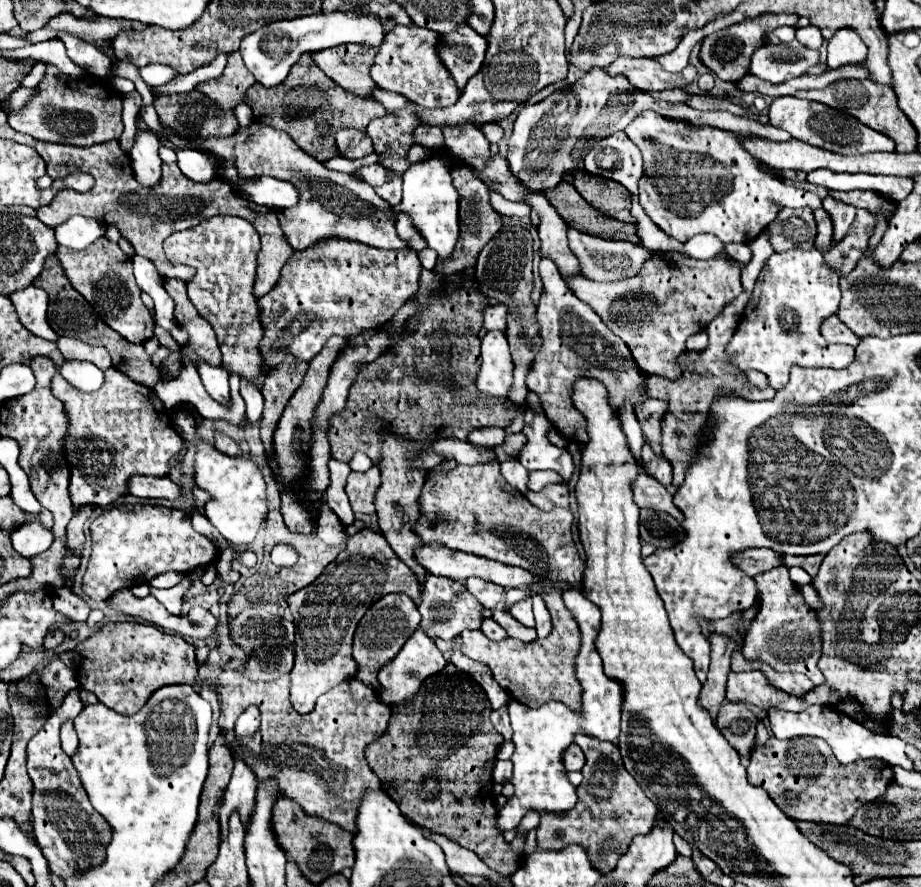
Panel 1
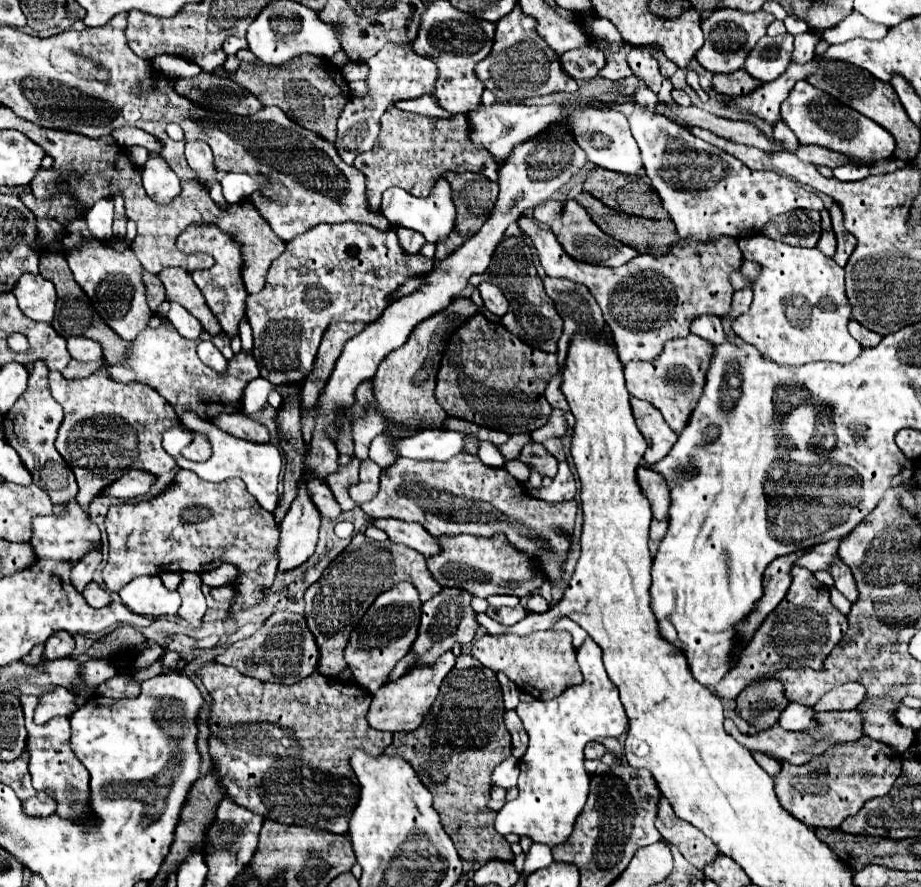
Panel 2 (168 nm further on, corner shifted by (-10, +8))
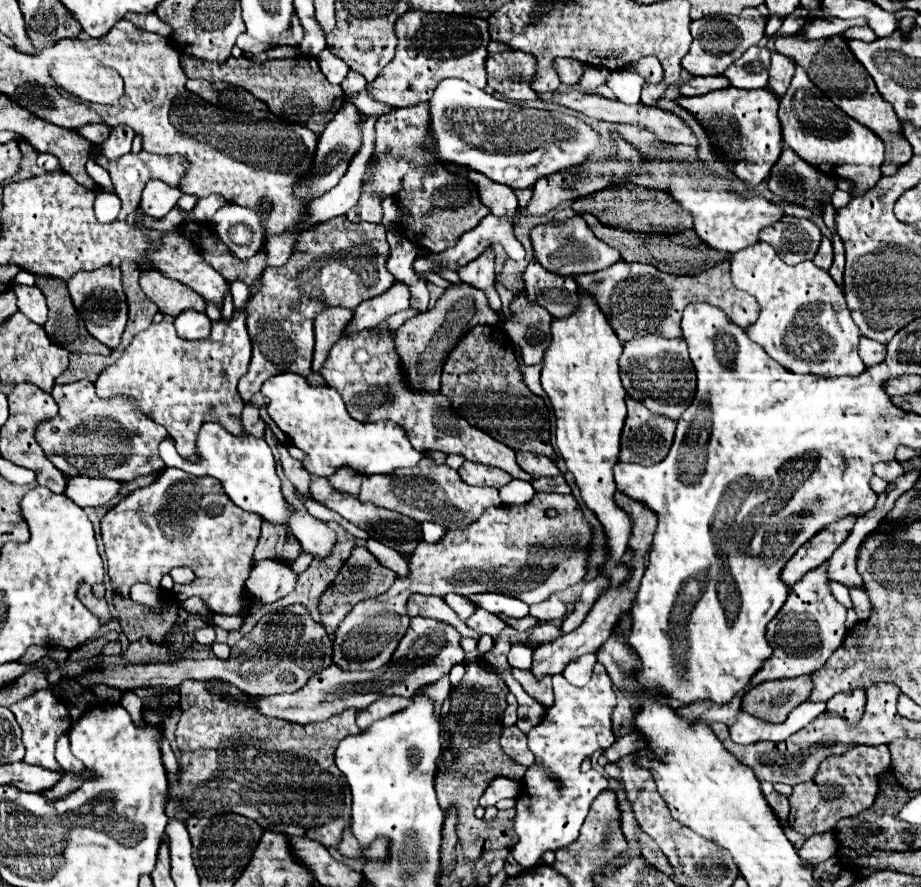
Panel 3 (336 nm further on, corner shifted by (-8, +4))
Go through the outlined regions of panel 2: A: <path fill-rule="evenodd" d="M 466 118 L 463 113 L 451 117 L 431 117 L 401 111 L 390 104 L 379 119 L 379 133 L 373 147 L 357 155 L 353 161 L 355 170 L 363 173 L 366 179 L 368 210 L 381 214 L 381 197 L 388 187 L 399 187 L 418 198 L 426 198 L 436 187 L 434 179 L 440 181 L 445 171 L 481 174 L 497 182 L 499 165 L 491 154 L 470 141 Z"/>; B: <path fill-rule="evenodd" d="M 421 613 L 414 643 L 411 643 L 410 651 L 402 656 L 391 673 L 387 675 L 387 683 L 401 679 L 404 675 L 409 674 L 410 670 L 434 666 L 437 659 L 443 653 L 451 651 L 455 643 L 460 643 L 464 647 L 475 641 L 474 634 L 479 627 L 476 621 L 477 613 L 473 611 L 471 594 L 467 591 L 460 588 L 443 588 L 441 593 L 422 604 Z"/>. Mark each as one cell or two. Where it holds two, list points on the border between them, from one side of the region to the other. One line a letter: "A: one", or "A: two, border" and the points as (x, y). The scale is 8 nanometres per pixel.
A: one
B: one

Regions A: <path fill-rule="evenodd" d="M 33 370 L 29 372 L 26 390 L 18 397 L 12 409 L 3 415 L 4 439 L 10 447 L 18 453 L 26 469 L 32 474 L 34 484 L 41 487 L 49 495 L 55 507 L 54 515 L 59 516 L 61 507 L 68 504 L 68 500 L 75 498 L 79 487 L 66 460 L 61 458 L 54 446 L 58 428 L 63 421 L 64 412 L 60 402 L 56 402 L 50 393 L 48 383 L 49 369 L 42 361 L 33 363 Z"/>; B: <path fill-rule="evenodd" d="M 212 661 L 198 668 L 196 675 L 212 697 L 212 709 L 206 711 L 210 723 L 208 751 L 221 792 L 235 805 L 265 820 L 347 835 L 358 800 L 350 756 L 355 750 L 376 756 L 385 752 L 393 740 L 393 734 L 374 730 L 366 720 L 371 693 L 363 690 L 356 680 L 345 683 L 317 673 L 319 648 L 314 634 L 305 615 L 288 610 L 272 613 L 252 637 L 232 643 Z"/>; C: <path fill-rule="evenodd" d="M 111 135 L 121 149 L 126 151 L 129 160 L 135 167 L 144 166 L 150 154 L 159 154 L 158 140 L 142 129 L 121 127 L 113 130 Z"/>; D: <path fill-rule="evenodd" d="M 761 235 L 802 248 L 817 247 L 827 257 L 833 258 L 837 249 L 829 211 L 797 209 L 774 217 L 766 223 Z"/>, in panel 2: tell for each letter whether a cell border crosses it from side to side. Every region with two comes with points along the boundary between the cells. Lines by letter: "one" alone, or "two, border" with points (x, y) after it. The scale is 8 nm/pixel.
A: one
B: two, border (213, 662), (233, 666), (241, 673), (257, 680), (282, 684), (291, 684), (316, 672)
C: two, border (126, 151), (133, 144), (139, 144), (150, 153)
D: two, border (820, 212), (820, 236), (816, 246)

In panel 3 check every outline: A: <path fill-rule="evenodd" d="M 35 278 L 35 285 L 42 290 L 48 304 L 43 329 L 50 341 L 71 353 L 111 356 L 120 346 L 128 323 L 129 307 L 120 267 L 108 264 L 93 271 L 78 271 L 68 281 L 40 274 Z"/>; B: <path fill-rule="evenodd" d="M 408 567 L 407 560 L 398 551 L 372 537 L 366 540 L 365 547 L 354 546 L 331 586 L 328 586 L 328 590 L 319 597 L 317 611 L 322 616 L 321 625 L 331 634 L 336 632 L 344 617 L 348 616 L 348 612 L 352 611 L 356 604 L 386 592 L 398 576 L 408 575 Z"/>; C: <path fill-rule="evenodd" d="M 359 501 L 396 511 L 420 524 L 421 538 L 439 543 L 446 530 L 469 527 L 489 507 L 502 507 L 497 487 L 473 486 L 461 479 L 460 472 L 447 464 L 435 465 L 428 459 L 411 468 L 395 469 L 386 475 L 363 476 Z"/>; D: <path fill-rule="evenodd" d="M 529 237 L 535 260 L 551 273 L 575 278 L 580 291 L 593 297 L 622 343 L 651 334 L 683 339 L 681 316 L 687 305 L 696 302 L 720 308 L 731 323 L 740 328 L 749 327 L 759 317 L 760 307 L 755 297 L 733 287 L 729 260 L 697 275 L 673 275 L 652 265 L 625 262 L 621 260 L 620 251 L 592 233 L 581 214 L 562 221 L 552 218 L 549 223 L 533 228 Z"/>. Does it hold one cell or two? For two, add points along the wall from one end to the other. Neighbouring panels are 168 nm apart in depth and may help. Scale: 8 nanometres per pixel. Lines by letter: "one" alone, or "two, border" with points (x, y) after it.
A: two, border (67, 281), (68, 293), (83, 325), (93, 337), (112, 350)
B: two, border (366, 546), (382, 564), (399, 575)
C: two, border (420, 524), (425, 521), (431, 521), (441, 524), (446, 529)
D: two, border (620, 260), (606, 268), (580, 273), (575, 277)

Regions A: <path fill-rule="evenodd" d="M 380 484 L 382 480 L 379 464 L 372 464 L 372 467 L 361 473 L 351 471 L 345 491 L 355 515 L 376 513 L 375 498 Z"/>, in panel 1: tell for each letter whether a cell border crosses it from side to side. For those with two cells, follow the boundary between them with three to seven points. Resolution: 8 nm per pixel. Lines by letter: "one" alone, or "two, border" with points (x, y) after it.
A: one

